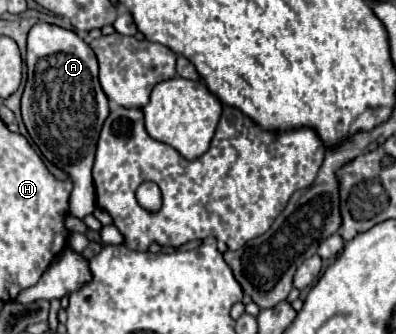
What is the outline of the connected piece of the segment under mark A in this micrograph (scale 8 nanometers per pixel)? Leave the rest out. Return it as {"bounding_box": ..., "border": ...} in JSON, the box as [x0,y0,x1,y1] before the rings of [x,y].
{"bounding_box":[22,23,108,219],"border":[[[36,23],[28,33],[28,81],[22,95],[24,125],[40,153],[72,181],[68,211],[82,219],[96,209],[92,163],[96,141],[108,117],[108,99],[98,81],[94,51],[74,33],[50,23]]]}

